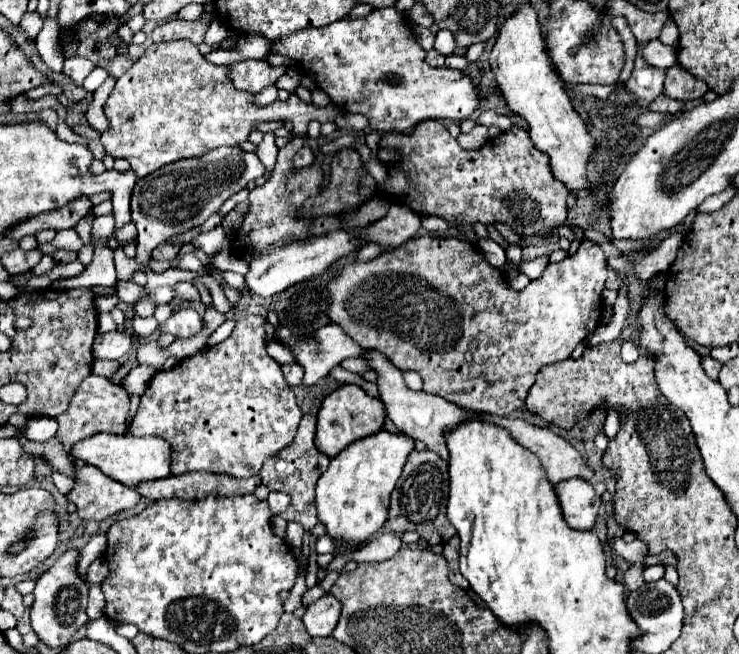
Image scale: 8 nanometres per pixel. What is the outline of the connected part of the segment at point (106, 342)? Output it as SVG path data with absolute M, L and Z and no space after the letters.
M106 332L106 334L96 334L94 338L94 346L92 346L92 354L94 358L108 358L108 360L120 360L128 354L132 354L132 350L136 348L136 342L140 338L136 334L128 334L124 332Z

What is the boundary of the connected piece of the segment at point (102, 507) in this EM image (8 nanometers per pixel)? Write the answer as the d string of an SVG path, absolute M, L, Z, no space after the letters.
M82 466L76 468L74 488L68 494L68 500L76 504L80 518L106 520L120 510L134 508L140 496L138 490L110 480L106 474L98 472L98 468Z

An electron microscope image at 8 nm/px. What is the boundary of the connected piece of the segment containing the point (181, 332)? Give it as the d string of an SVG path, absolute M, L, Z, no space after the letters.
M180 308L164 322L164 334L172 334L176 340L192 338L204 330L204 320L192 308Z

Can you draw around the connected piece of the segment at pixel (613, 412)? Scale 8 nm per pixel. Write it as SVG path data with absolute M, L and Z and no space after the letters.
M608 408L606 412L606 424L604 424L604 432L608 438L614 438L620 426L620 410L618 408Z

